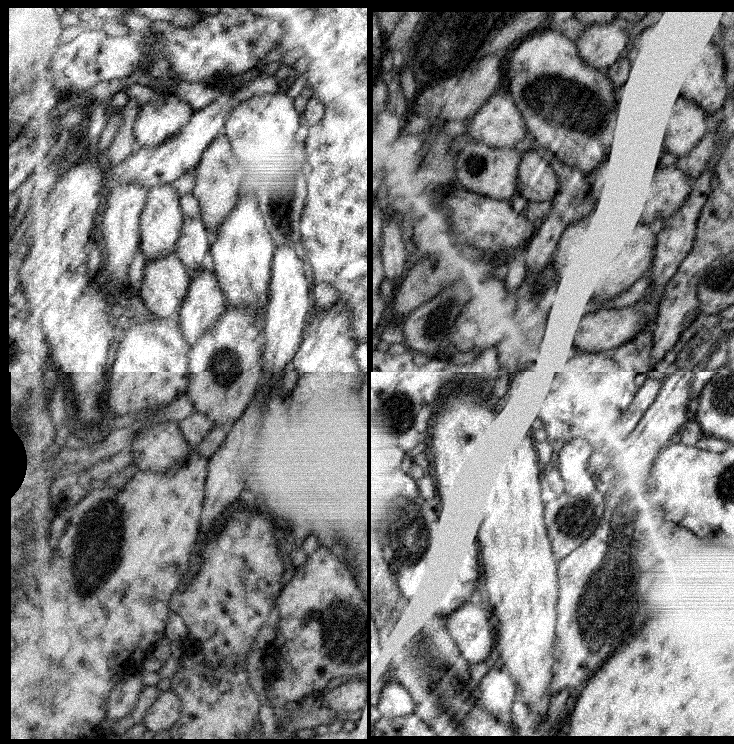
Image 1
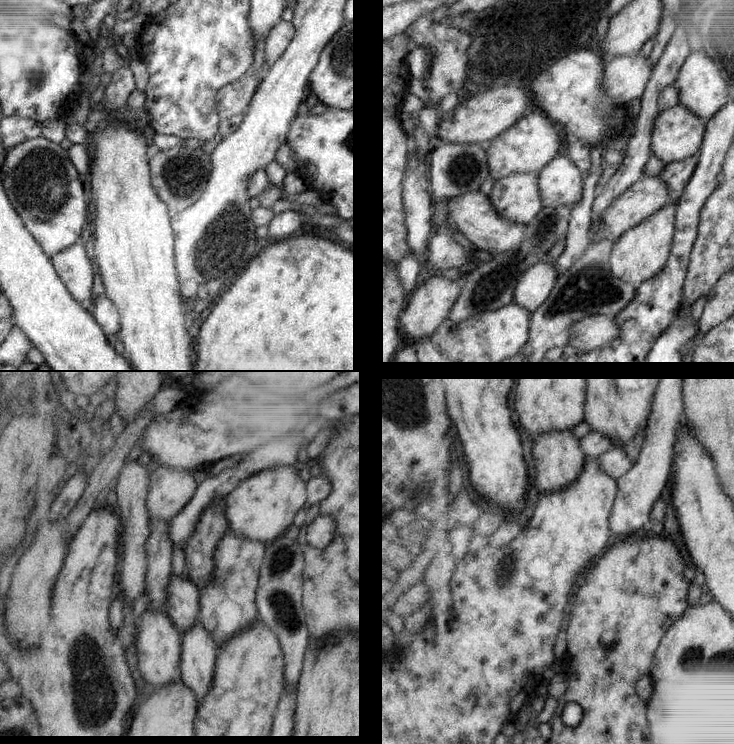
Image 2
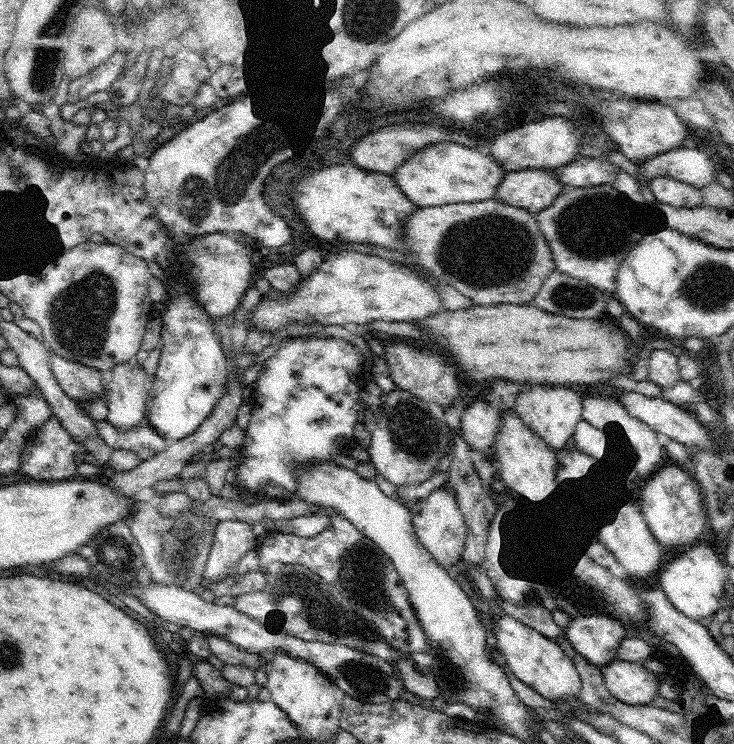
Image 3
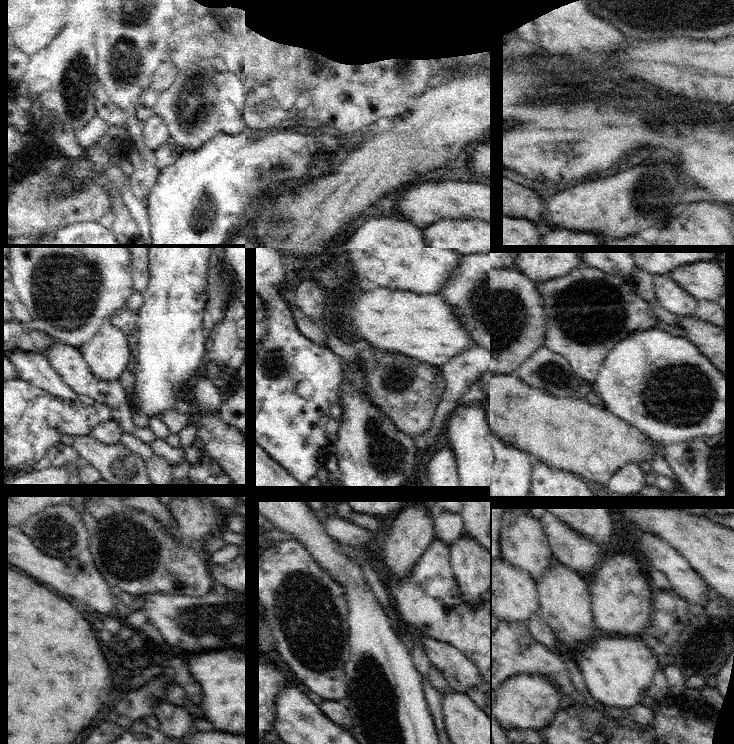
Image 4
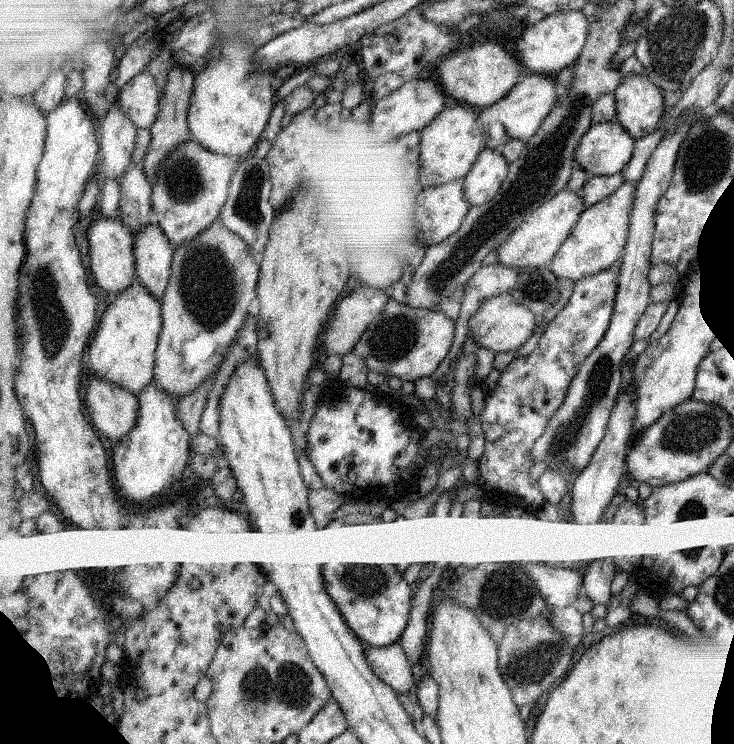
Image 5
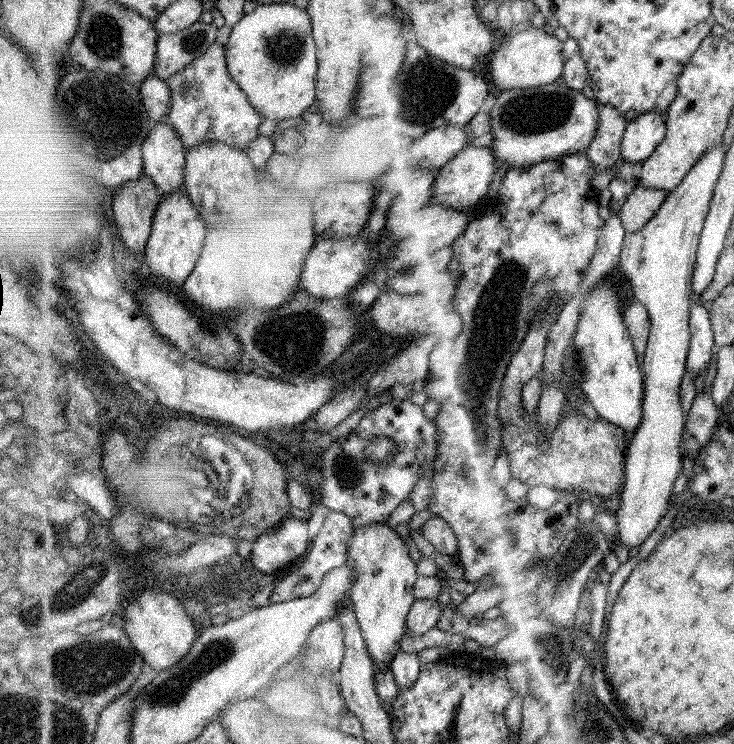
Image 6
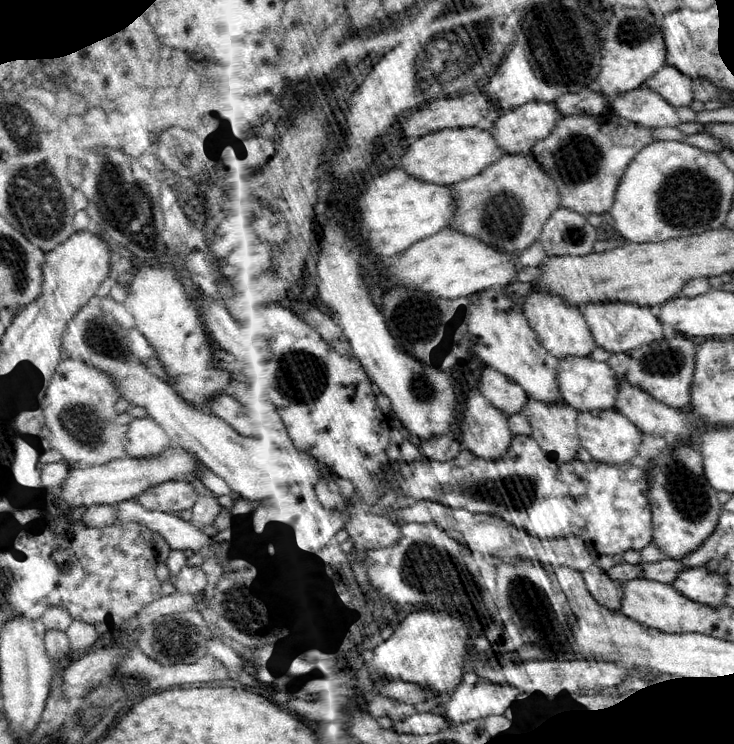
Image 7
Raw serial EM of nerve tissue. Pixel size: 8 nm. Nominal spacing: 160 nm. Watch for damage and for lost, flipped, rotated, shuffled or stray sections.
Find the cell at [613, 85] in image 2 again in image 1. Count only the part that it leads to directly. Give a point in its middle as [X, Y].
[602, 45]

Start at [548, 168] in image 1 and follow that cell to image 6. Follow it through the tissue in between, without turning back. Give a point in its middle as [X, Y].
[465, 184]

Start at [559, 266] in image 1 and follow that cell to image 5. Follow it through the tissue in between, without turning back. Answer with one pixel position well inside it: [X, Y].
[600, 240]

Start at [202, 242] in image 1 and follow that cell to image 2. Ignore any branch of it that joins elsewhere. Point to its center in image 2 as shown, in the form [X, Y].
[184, 594]

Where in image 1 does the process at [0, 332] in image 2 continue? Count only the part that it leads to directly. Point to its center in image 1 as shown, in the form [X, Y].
[349, 699]

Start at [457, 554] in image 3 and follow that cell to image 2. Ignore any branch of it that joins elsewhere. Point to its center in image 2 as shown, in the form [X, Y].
[593, 333]

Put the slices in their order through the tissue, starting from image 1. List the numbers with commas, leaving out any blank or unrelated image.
1, 2, 5, 3, 4, 7, 6

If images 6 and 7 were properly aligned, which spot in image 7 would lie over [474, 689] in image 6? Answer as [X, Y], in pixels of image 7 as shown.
[123, 577]

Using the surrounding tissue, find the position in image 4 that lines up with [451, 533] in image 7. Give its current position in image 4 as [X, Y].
[334, 584]

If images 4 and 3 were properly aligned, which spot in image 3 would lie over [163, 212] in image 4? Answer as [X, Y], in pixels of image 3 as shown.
[150, 214]

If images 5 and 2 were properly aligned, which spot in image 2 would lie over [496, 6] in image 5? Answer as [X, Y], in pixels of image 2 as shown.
[556, 13]

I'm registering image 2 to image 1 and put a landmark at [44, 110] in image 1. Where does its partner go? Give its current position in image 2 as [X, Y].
[45, 500]

